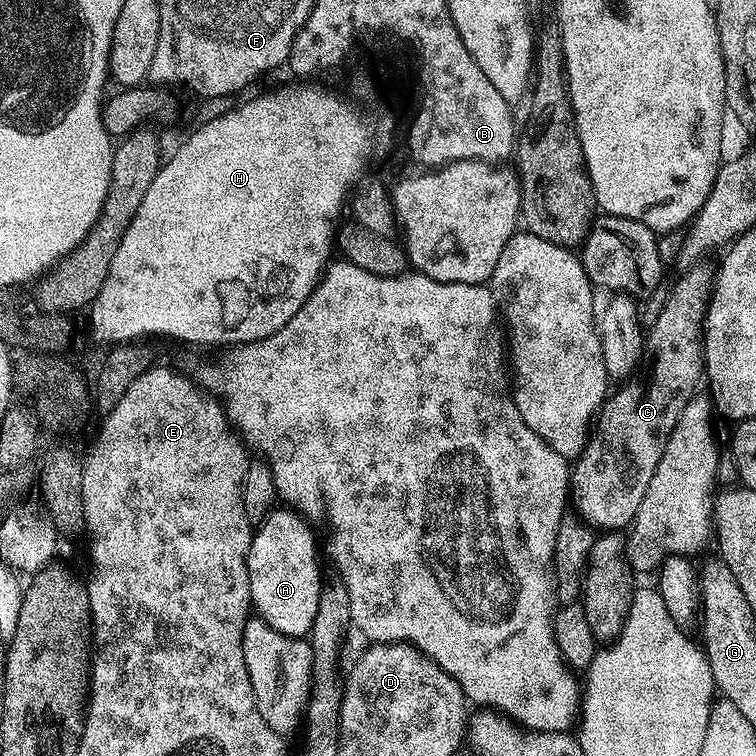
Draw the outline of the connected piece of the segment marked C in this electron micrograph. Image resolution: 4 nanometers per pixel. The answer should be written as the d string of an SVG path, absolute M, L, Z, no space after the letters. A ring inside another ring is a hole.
M697 262L691 265L684 272L685 276L673 286L668 292L668 297L664 300L664 305L660 308L660 313L656 316L656 321L652 325L647 325L646 335L644 337L644 353L640 356L640 363L633 375L627 377L619 385L620 388L611 393L605 399L603 406L594 421L594 427L591 429L588 437L588 444L584 447L583 452L575 457L574 463L570 468L570 504L583 523L591 526L596 530L624 530L631 525L634 514L638 514L638 506L642 506L642 497L645 496L646 490L650 487L650 478L654 478L654 470L658 470L658 462L662 462L662 450L666 450L666 442L670 442L670 434L674 430L674 426L678 426L678 418L682 418L682 410L686 410L688 403L692 401L693 396L697 395L699 386L705 379L704 370L704 319L708 313L708 299L712 297L712 286L714 283L713 265L706 264L708 262Z

